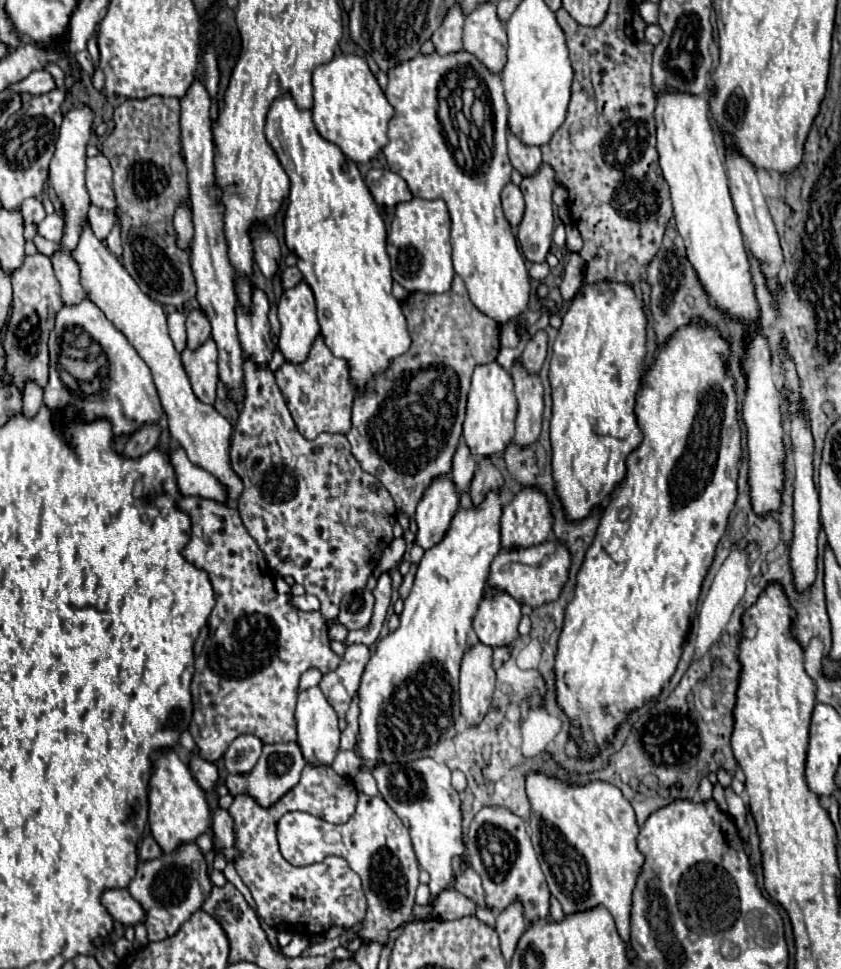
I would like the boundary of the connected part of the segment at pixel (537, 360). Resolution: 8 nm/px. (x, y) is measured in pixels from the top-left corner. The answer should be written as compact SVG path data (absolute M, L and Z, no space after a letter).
M539 330L525 346L523 354L521 354L521 368L527 370L527 372L535 372L539 374L543 362L545 362L545 356L547 356L547 334L545 330Z

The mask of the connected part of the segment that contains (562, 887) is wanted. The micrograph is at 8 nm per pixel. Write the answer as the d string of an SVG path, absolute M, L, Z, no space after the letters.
M541 774L527 776L527 796L531 800L533 848L549 890L561 902L563 912L575 914L605 906L617 924L619 936L629 944L631 896L643 868L643 852L637 846L639 826L631 804L611 784L565 786Z

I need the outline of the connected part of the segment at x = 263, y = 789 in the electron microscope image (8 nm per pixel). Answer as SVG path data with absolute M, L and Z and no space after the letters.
M295 742L267 744L267 746L263 746L263 754L249 774L229 774L227 776L227 788L233 796L239 796L239 794L251 796L259 806L271 808L277 800L281 800L299 782L303 768L305 768L305 760Z

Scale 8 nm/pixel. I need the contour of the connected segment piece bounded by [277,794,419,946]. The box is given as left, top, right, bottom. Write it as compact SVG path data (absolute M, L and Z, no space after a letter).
M359 794L359 804L357 804L355 814L349 818L347 824L339 824L339 826L329 824L321 818L315 818L307 812L289 812L277 824L277 840L279 840L279 850L283 858L289 864L295 864L297 868L303 868L307 864L317 864L327 856L341 856L349 862L351 870L359 874L363 892L367 898L367 914L361 922L361 930L357 938L365 942L377 942L381 946L387 946L391 940L389 934L393 930L409 922L415 922L413 908L415 908L415 890L419 886L419 864L415 860L415 852L411 848L411 838L409 838L407 828L403 826L399 816L395 816L395 812L389 808L389 804L381 796L373 798L367 794Z

